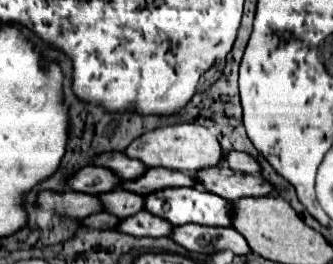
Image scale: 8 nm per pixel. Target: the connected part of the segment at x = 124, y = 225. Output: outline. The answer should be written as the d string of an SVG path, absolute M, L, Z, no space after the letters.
M141 210L135 216L127 216L123 220L119 220L117 228L123 234L131 234L131 236L169 236L169 232L173 230L173 226L167 220L161 220L157 216L149 216L149 212Z

